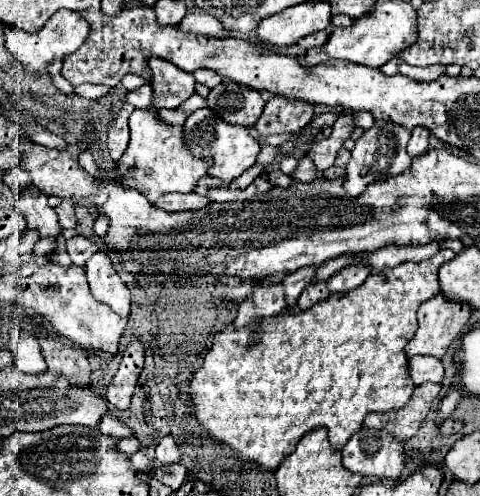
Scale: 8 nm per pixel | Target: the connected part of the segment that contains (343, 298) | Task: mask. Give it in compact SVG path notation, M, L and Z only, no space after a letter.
M443 248L431 260L403 262L383 272L369 274L363 286L345 294L331 294L307 312L285 318L263 318L263 326L255 334L253 326L257 326L259 320L241 330L227 326L215 336L203 366L189 384L193 416L207 428L211 438L237 450L243 460L271 472L295 450L301 436L313 428L325 426L331 446L341 450L343 444L359 432L367 414L397 410L409 402L415 384L407 374L405 346L415 336L419 306L439 294L439 266L455 256L453 250Z

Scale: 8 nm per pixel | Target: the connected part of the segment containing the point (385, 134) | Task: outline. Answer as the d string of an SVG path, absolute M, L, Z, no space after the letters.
M377 120L377 124L373 128L363 132L363 136L355 142L355 148L351 150L351 160L347 164L343 190L349 196L359 196L367 190L369 184L383 182L383 180L389 180L391 176L397 176L399 172L405 172L411 166L411 158L405 152L409 136L411 136L411 132L405 130L403 126Z

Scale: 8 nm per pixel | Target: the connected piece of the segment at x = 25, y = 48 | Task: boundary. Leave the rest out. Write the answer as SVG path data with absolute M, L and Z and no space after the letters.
M59 10L55 12L47 24L35 32L35 34L29 34L29 32L23 32L21 28L15 28L15 26L3 26L3 32L5 32L5 44L7 48L11 50L11 54L23 64L23 68L31 74L41 74L41 72L47 72L49 64L55 60L55 58L63 58L63 56L69 56L71 52L75 52L83 40L87 40L89 36L89 24L87 20L77 14L77 12L71 12L71 10Z

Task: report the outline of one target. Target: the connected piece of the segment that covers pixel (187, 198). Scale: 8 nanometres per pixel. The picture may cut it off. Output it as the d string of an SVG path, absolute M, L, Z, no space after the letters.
M167 194L159 198L163 210L167 212L183 212L183 210L199 210L209 204L207 196L199 194Z

